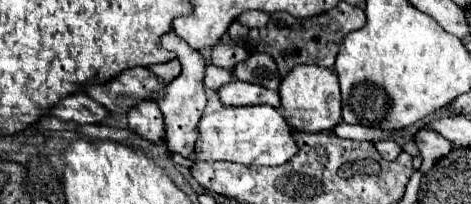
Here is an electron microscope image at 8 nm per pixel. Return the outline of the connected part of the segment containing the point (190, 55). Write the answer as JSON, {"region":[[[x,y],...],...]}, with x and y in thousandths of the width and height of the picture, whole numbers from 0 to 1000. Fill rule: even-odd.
{"region":[[[365,147],[344,176],[344,225],[352,245],[369,245],[378,265],[378,294],[386,314],[386,353],[378,382],[369,382],[352,422],[352,461],[344,490],[335,490],[335,520],[348,559],[348,608],[352,608],[352,716],[361,745],[378,745],[391,775],[403,775],[412,745],[412,706],[420,686],[420,598],[429,578],[433,520],[437,520],[437,461],[433,461],[433,333],[437,304],[429,265],[412,235],[403,235],[386,186],[378,186]]]}

